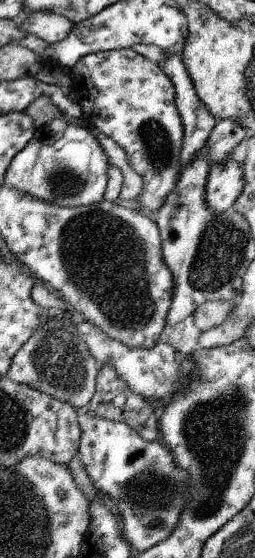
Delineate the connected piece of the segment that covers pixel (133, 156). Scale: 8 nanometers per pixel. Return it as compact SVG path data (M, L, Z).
M133 48L101 51L87 54L70 69L75 93L74 101L82 107L82 118L95 126L103 135L111 137L125 150L127 163L143 178L142 193L138 195L141 210L155 215L167 197L175 191L181 179L182 142L185 141L185 124L177 106L177 89L174 82L156 63L139 55Z

